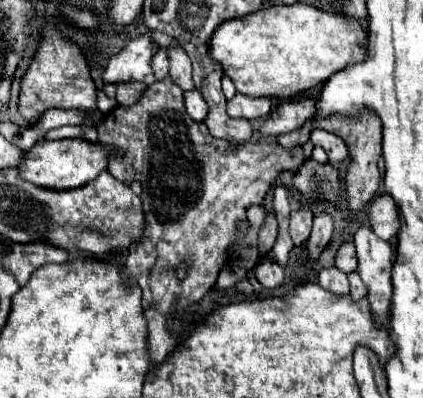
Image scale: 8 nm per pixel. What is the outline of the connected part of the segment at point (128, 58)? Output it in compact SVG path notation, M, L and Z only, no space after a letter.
M136 36L128 40L128 46L120 52L106 58L106 66L102 68L102 80L108 82L144 82L152 84L156 81L150 60L154 56L154 44L148 36Z

